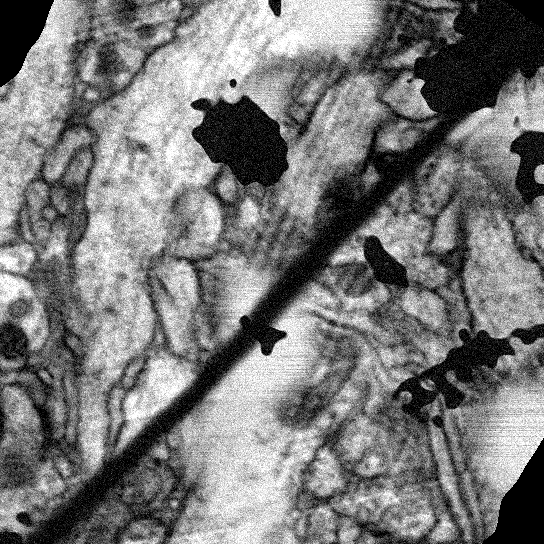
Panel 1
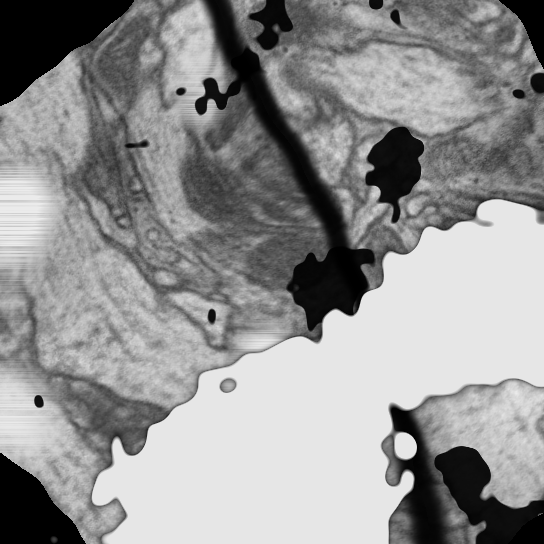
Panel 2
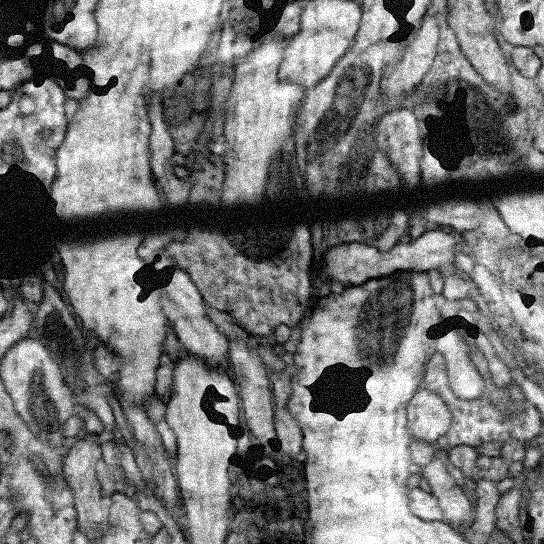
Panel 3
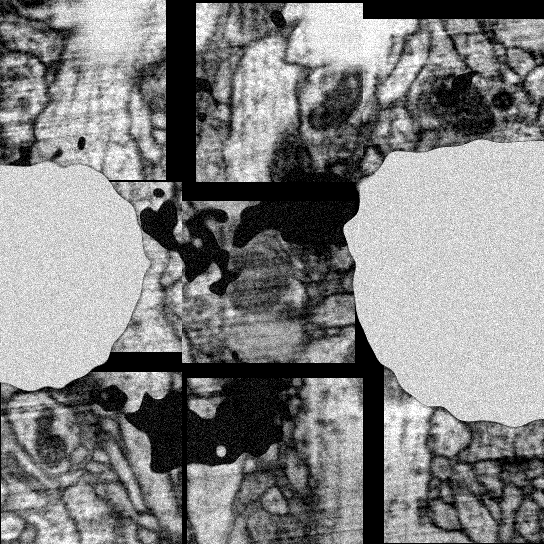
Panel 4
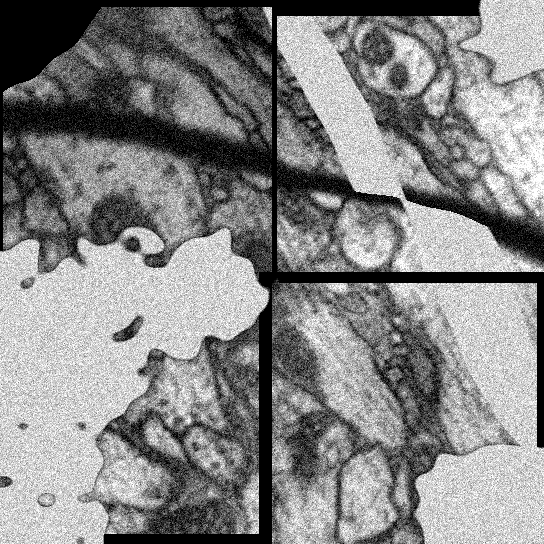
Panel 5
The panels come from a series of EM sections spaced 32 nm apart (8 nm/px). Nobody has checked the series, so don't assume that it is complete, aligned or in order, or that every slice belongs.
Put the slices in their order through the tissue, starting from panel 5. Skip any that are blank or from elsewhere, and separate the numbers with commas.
5, 1, 4, 2, 3

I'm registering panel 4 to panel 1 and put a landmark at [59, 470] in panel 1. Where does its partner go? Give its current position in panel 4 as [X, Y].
[141, 540]

